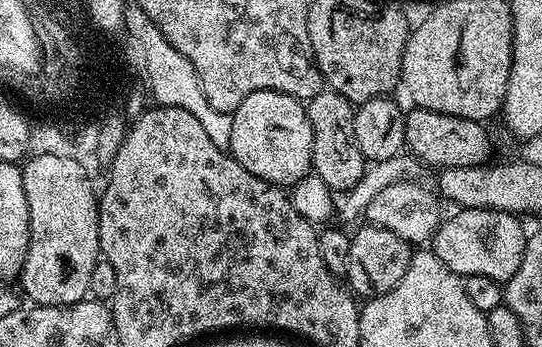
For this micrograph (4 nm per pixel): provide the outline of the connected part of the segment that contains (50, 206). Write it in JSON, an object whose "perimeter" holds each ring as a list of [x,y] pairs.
{"perimeter":[[[53,154],[32,155],[23,164],[22,185],[26,189],[26,205],[30,205],[30,241],[18,286],[28,294],[29,304],[38,307],[70,307],[73,303],[81,303],[88,295],[90,272],[102,256],[98,233],[98,191],[92,188],[88,171],[83,166],[85,164],[79,159],[54,157]]]}

